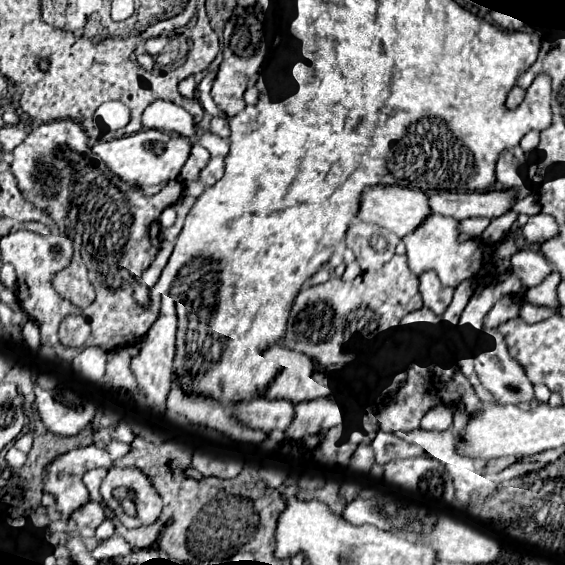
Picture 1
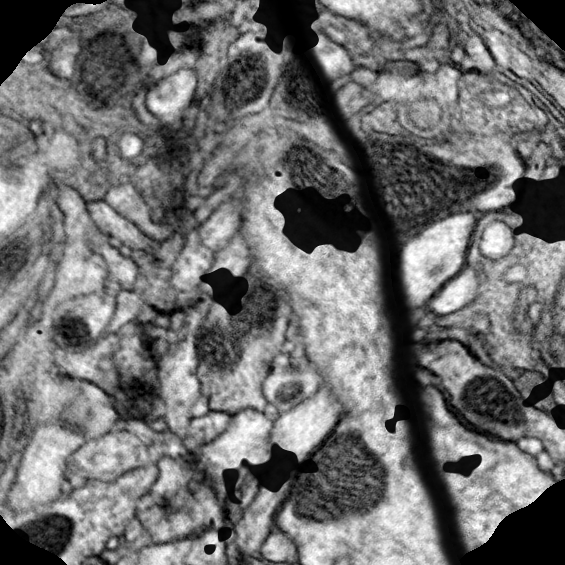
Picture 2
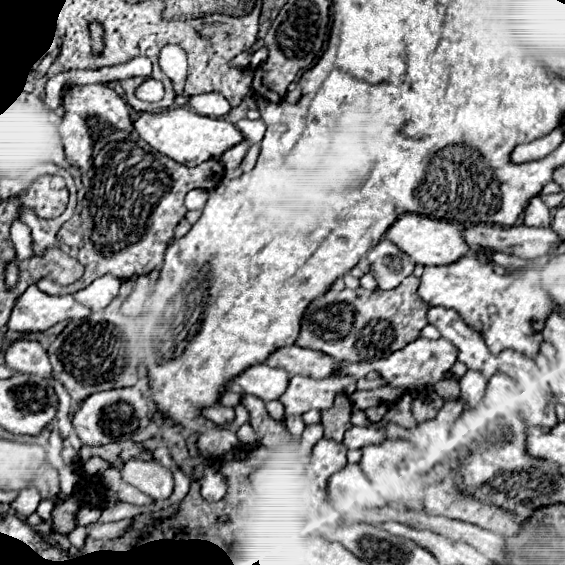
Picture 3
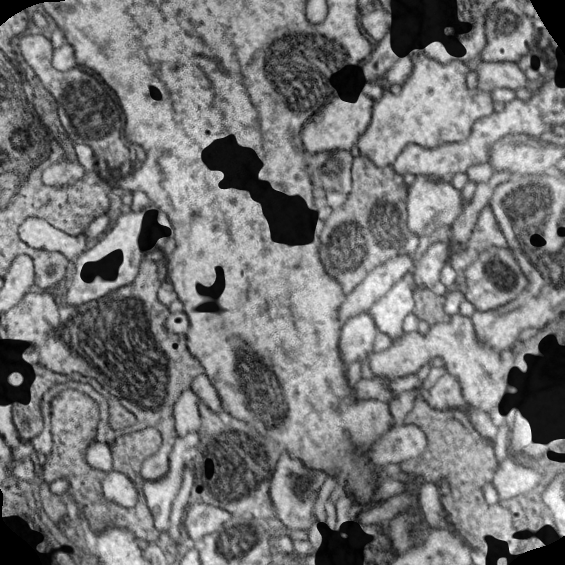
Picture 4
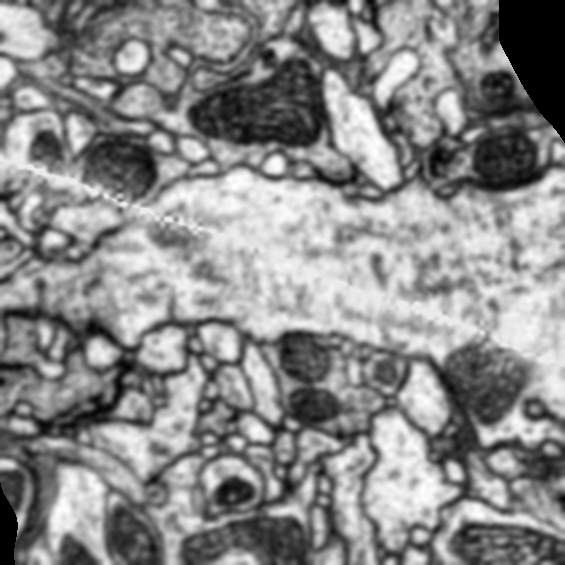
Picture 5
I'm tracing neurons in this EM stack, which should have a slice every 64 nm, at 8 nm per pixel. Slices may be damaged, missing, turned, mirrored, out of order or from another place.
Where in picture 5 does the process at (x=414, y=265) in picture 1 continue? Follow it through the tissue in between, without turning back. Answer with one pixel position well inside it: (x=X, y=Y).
(x=405, y=489)

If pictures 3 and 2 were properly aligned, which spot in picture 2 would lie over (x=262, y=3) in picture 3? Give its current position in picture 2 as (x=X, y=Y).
(x=535, y=376)

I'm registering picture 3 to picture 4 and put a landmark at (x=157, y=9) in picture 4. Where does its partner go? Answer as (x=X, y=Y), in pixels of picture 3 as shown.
(x=424, y=28)

